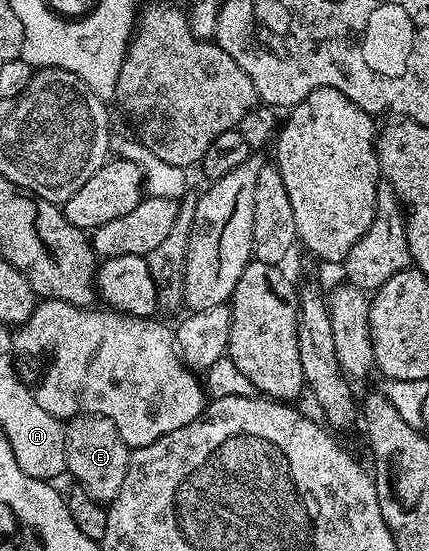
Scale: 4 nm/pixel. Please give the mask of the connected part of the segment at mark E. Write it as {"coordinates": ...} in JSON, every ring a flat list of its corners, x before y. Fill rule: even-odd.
{"coordinates":[[79,413,65,424,66,471,74,474,92,498,109,501,120,489,126,476,131,448,121,439,116,425,106,416]]}

